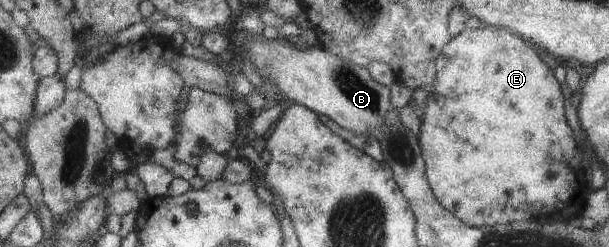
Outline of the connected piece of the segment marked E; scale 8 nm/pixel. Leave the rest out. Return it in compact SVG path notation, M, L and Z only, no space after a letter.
M484 24L476 29L467 28L462 34L453 37L445 46L441 56L437 58L436 88L437 99L430 96L427 99L419 141L423 148L430 186L443 207L446 207L452 214L471 227L496 226L498 223L508 224L526 220L548 223L562 222L580 216L584 200L590 191L588 174L580 163L581 159L578 156L579 151L574 142L572 131L564 119L564 101L560 94L559 82L556 81L552 69L540 61L529 43L503 28L494 28Z

